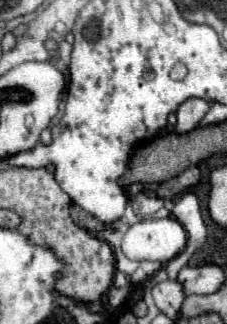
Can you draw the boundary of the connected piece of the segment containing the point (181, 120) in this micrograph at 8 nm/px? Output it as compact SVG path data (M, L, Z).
M190 98L187 102L181 104L181 108L177 110L177 124L173 132L191 132L199 126L199 122L209 110L209 102L201 98Z

